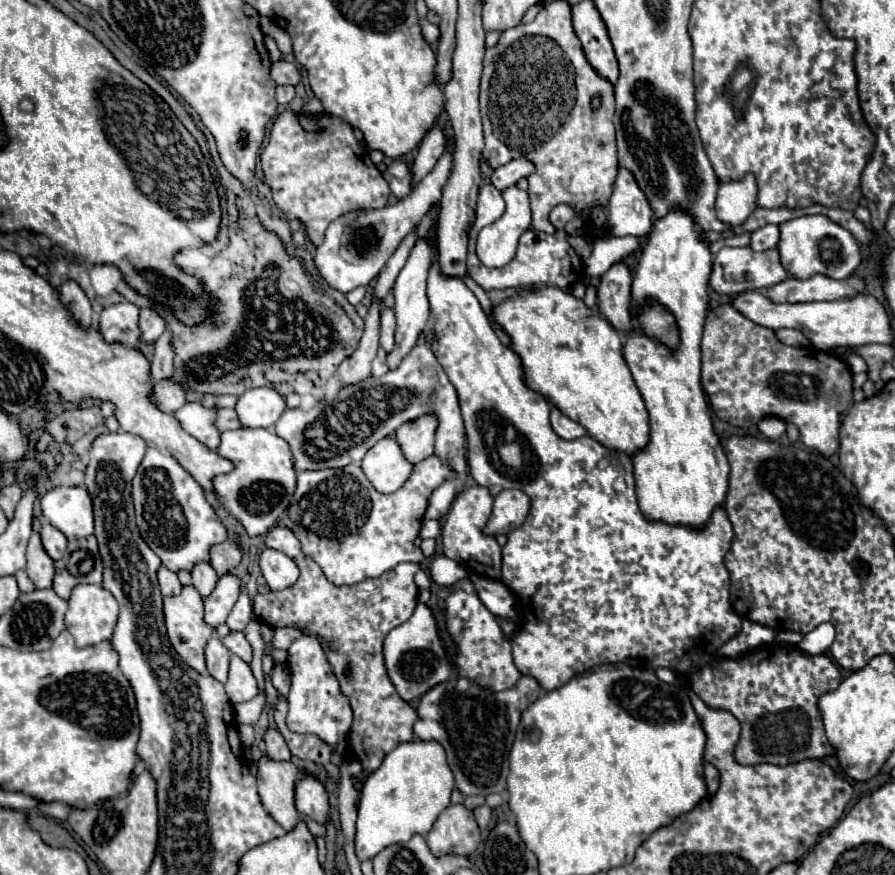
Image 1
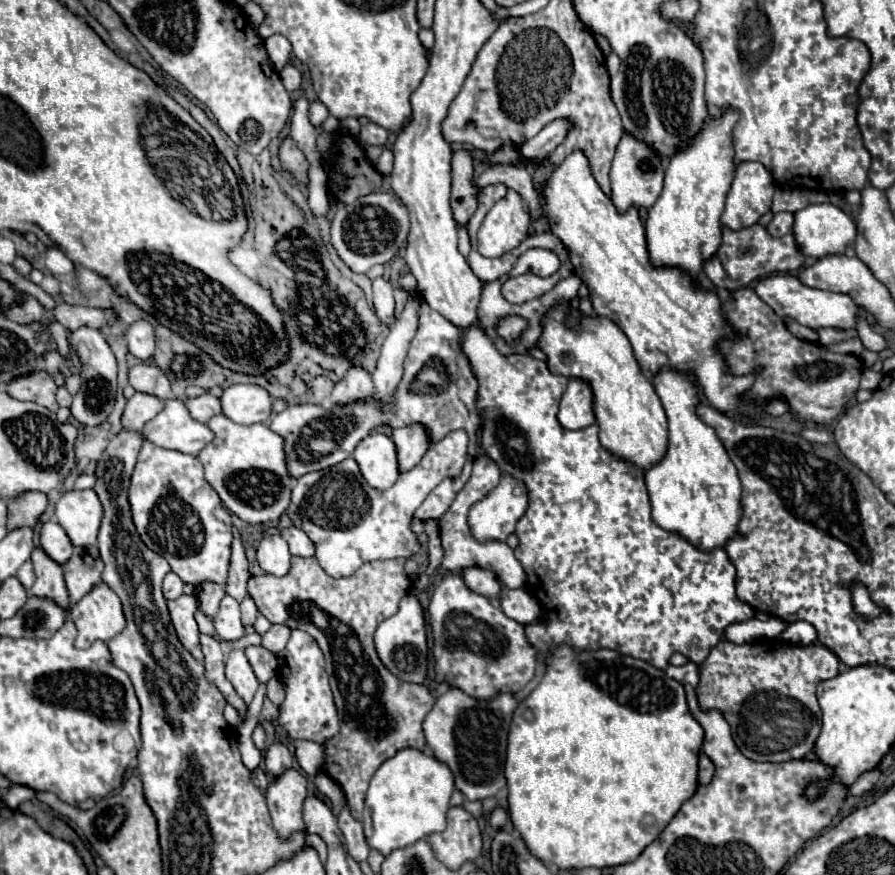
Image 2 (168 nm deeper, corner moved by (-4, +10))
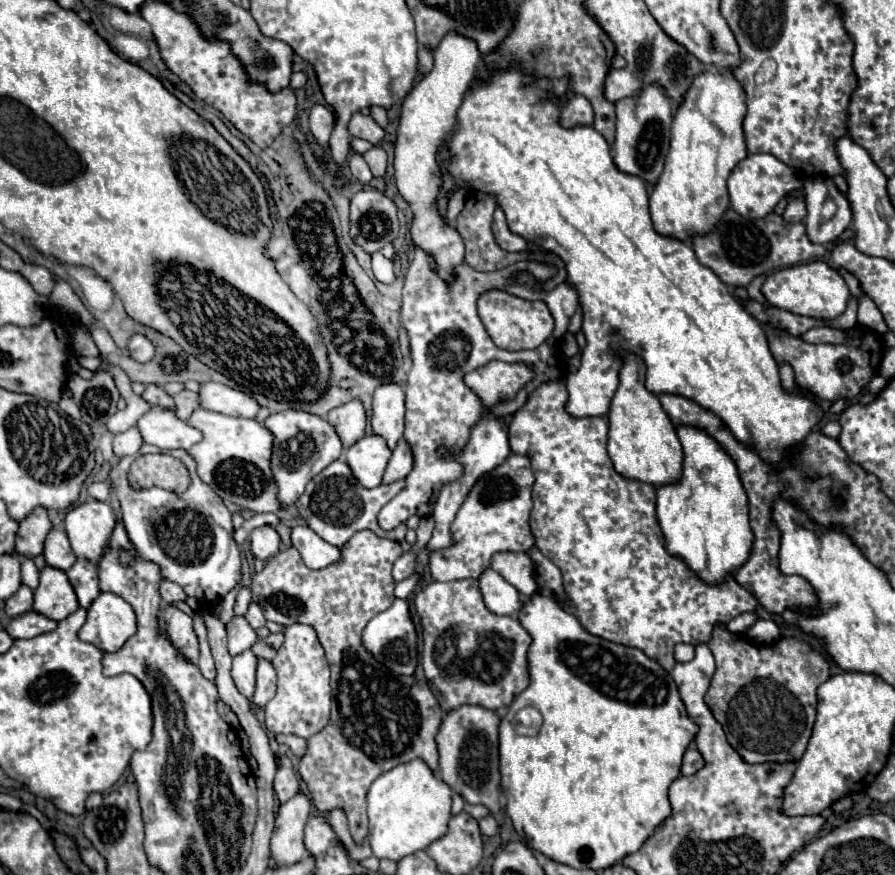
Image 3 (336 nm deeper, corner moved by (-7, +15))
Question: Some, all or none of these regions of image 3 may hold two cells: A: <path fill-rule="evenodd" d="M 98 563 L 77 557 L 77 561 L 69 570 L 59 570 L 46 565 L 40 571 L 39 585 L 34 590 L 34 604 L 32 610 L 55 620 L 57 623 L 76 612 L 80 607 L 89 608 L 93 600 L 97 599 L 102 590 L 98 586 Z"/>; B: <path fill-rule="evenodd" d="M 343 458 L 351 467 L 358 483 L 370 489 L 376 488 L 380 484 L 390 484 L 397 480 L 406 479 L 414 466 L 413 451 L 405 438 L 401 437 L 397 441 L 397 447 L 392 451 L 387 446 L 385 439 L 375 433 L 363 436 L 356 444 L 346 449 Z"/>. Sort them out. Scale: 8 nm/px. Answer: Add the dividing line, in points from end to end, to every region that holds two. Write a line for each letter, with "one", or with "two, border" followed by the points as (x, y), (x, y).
A: two, border (66, 571), (66, 577), (73, 588), (77, 603), (80, 606)
B: two, border (392, 451), (382, 475), (382, 483)

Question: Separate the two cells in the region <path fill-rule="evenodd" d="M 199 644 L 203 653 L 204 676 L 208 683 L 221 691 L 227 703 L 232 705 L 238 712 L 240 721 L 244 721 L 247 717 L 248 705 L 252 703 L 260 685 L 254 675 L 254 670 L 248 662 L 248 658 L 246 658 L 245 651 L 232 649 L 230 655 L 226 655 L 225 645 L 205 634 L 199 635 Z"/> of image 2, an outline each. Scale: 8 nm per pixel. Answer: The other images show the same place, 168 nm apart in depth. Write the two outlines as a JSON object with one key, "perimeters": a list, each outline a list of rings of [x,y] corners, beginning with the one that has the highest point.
{"perimeters":[[[[205,634],[199,635],[199,644],[203,653],[204,676],[208,683],[221,691],[227,703],[232,705],[238,712],[240,721],[244,721],[247,717],[248,705],[246,705],[242,697],[235,693],[233,685],[226,679],[225,645]]],[[[232,649],[225,658],[225,675],[227,681],[233,685],[235,693],[250,705],[255,697],[260,683],[254,675],[254,670],[244,650]]]]}

